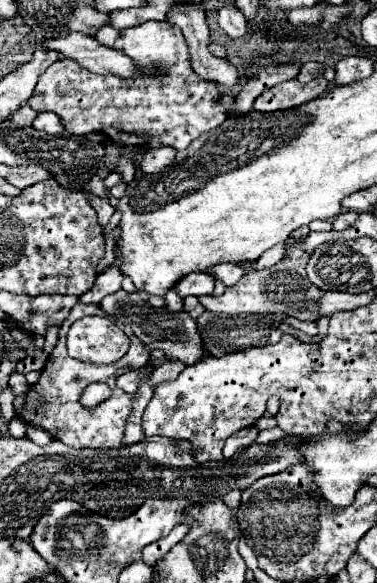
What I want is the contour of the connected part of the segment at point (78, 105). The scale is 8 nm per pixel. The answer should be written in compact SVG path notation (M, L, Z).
M145 22L135 28L117 30L107 24L97 32L97 42L135 58L137 76L97 76L75 64L75 60L65 58L43 72L27 104L35 112L55 112L65 130L73 134L97 132L115 140L113 144L121 146L123 152L113 172L119 172L125 184L135 178L133 162L141 150L161 146L185 150L197 136L225 122L227 110L219 104L221 94L217 84L201 80L193 72L189 48L177 26L169 22Z

